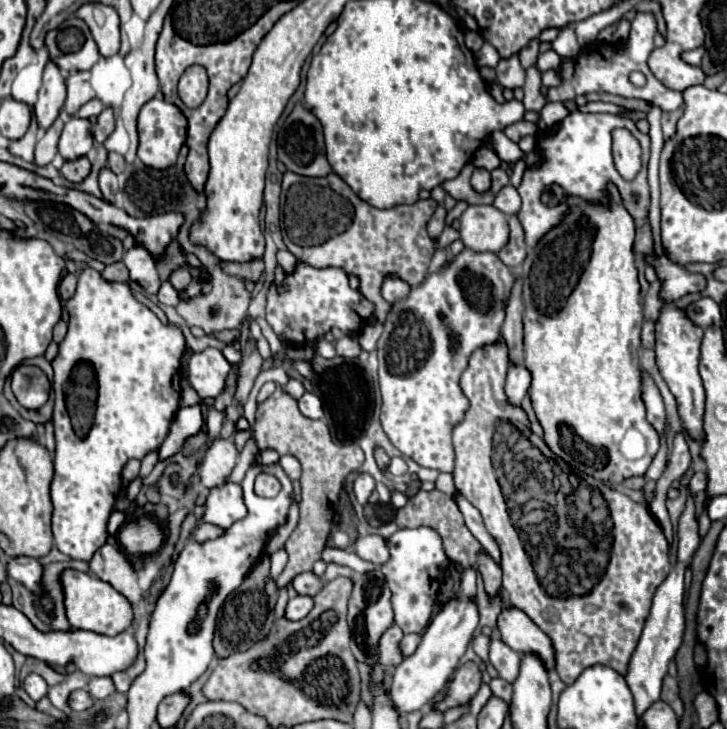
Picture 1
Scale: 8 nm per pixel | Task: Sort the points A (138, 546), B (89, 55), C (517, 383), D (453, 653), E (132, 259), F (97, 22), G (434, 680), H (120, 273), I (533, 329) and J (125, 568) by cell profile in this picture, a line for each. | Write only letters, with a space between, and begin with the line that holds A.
A
B
C
D G
E
F
H
I
J

